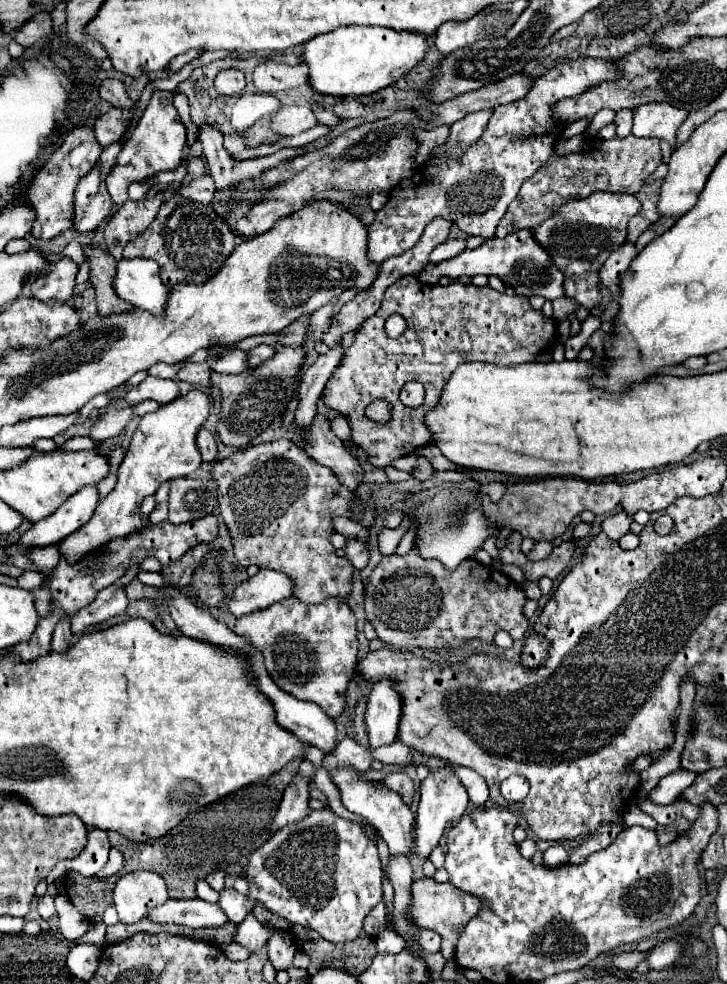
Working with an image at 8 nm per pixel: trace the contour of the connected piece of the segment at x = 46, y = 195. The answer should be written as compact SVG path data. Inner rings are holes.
M94 116L80 128L74 128L64 144L50 156L50 160L38 170L24 190L24 202L36 212L36 222L32 226L32 236L40 240L52 240L60 232L72 228L72 194L82 176L86 176L98 162L102 146L92 136Z

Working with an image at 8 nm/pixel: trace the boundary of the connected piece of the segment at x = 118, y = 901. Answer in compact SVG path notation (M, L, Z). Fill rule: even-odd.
M128 872L114 888L114 906L118 910L120 922L136 924L160 902L168 900L166 884L156 872Z

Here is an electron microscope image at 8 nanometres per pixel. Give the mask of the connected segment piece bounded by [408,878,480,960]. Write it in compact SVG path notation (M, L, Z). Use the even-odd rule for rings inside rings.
M420 878L412 882L412 902L408 910L408 918L414 926L420 926L422 930L434 930L436 934L442 936L442 956L446 960L454 960L454 948L458 942L458 936L464 932L464 926L468 924L470 918L474 918L476 910L480 910L480 904L476 904L476 898L472 894L464 894L446 884L438 884L432 878Z

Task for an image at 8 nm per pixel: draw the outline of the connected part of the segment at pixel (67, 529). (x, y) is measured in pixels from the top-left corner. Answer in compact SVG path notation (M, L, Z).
M84 486L76 494L72 494L58 510L56 514L36 522L20 540L18 544L22 548L32 548L32 546L50 546L58 544L72 532L76 532L80 526L84 526L100 500L98 488L96 486Z

